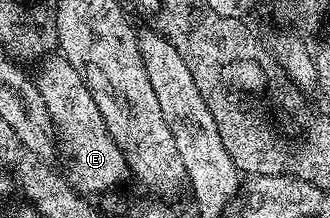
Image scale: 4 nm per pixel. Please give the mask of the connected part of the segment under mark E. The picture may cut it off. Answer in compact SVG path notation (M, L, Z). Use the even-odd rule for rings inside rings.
M58 54L43 59L40 67L42 69L39 70L38 76L36 75L40 98L44 98L44 106L48 108L48 114L54 123L54 131L61 147L63 144L70 151L70 172L68 171L70 185L77 192L83 194L106 192L109 188L116 187L125 176L128 176L126 159L120 150L120 146L116 146L116 142L111 138L110 131L107 130L104 118L100 114L100 106L96 106L92 94L80 78L80 74L67 60L62 59L61 55Z

